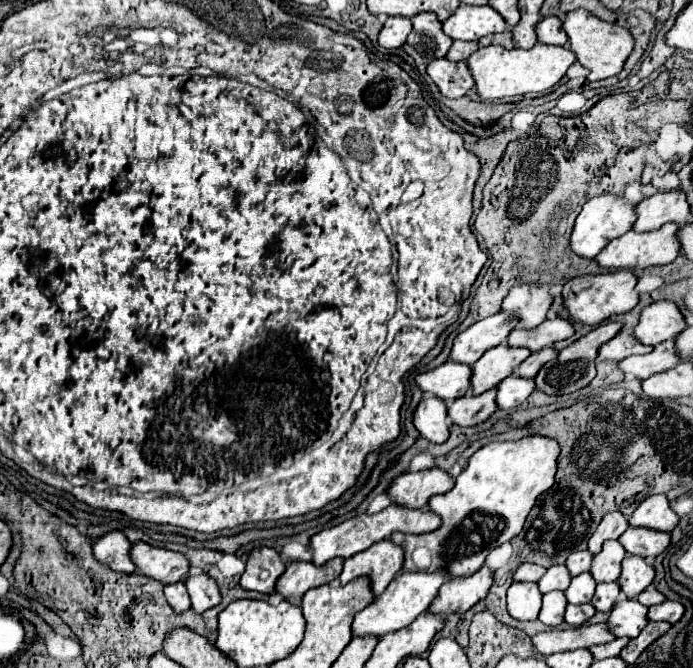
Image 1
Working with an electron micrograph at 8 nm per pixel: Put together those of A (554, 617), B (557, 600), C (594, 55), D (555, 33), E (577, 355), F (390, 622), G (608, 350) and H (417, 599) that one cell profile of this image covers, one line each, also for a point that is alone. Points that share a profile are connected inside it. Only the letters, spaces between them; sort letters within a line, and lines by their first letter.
A B
C
D
E
F H
G

